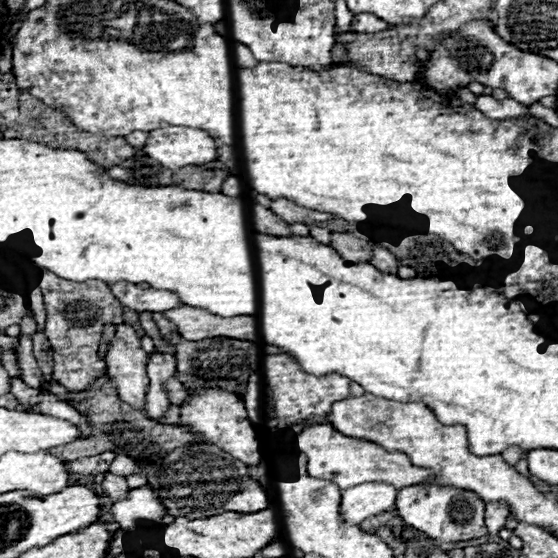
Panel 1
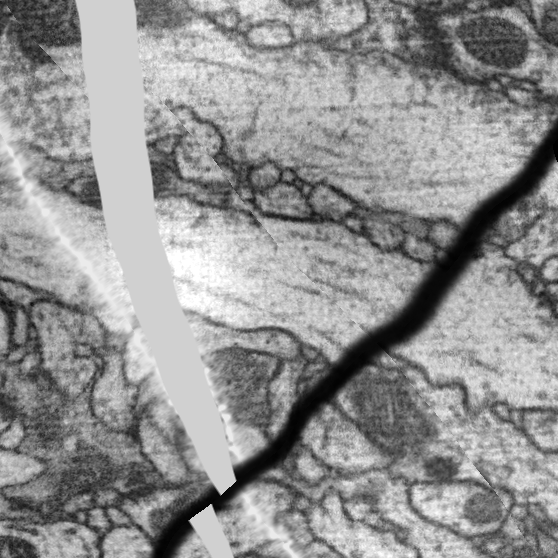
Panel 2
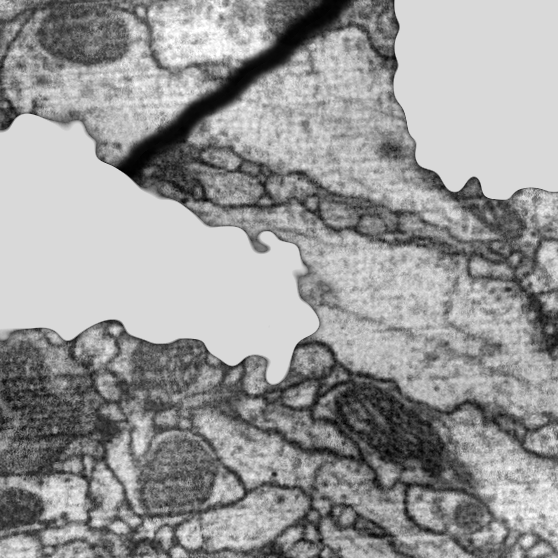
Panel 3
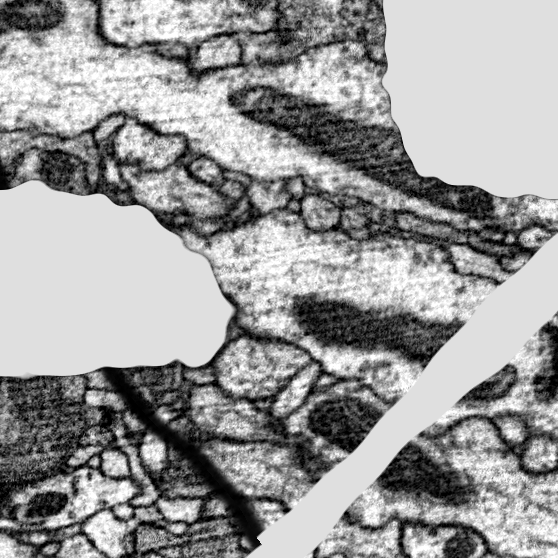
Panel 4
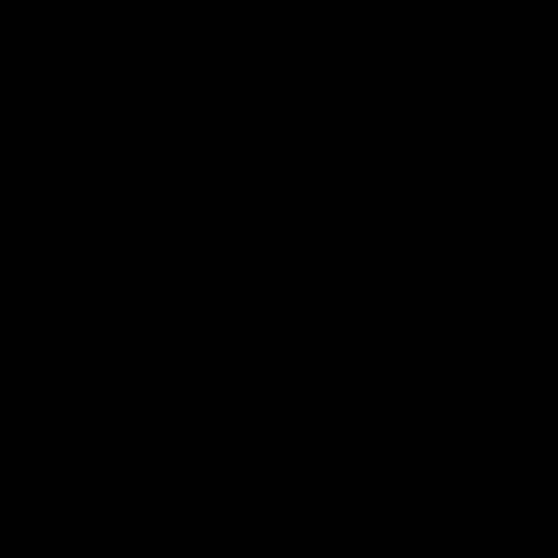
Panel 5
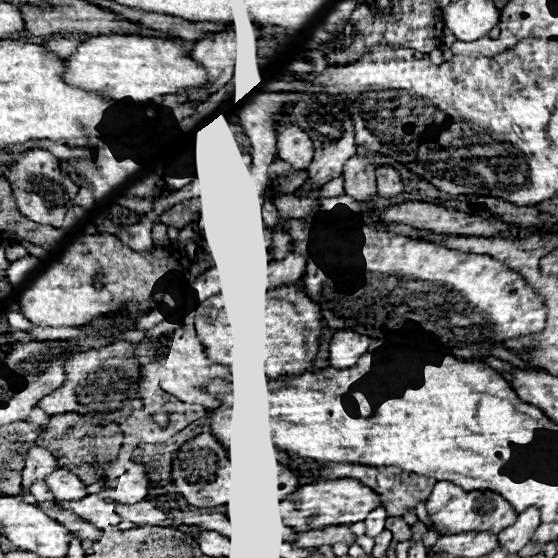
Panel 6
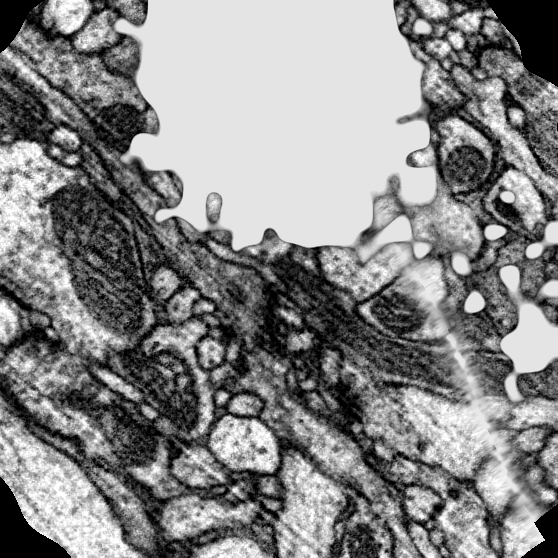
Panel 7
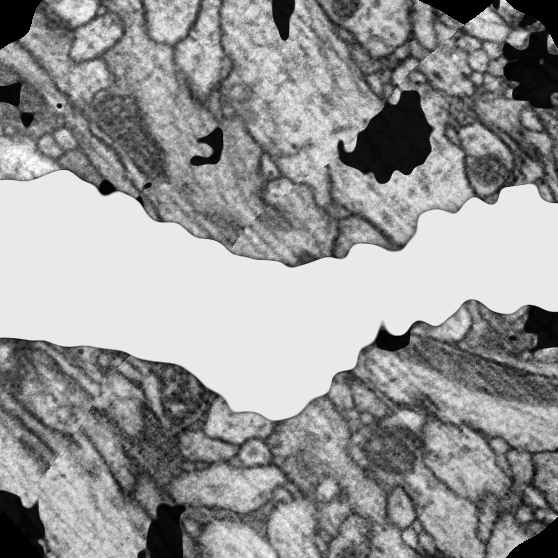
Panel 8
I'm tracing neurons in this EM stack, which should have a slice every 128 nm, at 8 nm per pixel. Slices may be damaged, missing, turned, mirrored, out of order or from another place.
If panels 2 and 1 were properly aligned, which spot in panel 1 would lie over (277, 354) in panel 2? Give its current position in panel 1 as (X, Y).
(248, 337)

